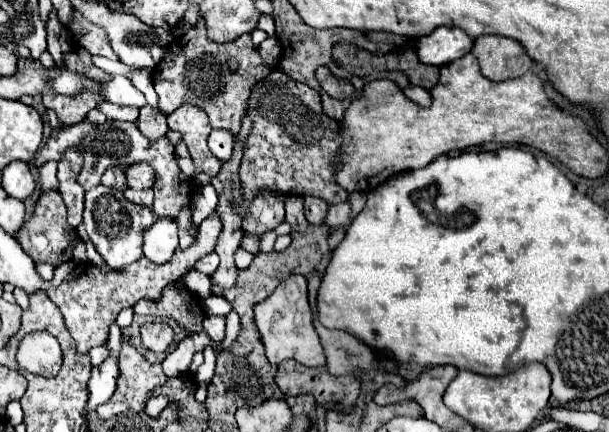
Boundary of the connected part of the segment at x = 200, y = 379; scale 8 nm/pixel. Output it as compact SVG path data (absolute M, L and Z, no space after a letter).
M207 346L203 350L203 355L204 363L198 368L194 379L197 386L207 388L215 374L216 351L211 346Z

